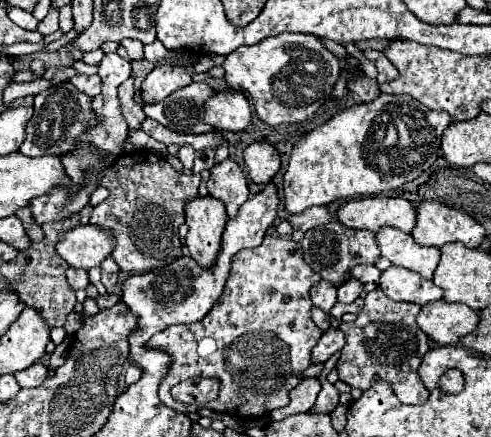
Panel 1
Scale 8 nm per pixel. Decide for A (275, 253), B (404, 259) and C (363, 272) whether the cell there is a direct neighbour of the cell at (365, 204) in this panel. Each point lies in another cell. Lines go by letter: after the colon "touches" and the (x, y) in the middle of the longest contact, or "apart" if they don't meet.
A: apart
B: touches (394, 228)
C: apart

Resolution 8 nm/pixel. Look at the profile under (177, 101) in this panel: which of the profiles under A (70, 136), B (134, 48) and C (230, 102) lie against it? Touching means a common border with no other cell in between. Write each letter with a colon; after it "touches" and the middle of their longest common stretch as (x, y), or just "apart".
A: apart
B: apart
C: touches (204, 112)

